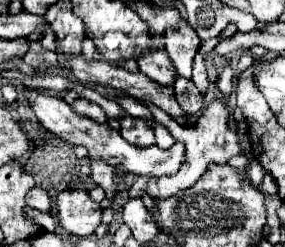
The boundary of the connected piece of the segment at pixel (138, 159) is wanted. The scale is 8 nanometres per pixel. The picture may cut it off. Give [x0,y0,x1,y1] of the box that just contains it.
[26,89,184,177]

